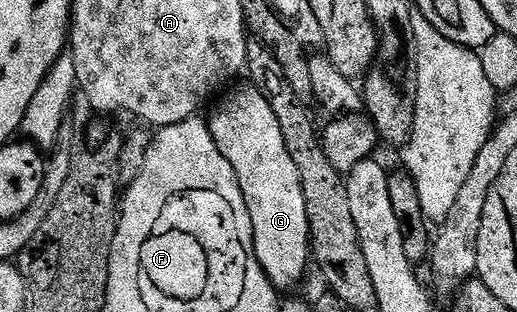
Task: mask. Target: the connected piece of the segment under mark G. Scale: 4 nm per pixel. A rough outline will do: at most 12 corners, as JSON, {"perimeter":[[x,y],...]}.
{"perimeter":[[252,84],[208,115],[278,292],[311,270],[299,168]]}

